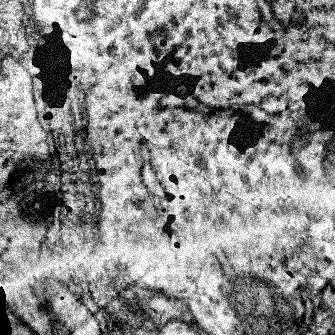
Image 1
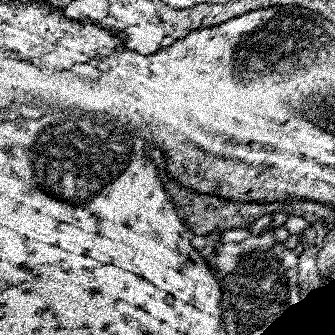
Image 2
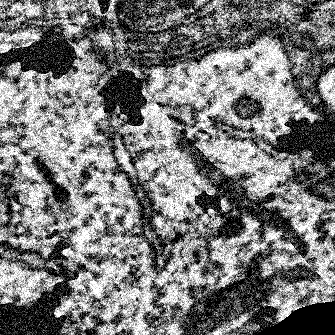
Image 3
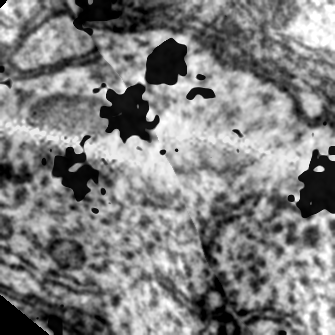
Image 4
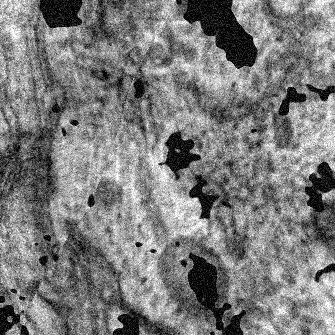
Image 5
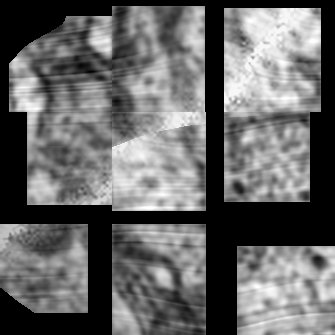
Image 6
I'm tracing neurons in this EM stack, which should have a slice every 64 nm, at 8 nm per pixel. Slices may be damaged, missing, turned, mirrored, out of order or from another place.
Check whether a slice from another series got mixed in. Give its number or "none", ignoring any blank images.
2

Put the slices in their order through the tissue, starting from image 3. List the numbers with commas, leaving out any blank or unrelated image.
3, 1, 5, 4, 6

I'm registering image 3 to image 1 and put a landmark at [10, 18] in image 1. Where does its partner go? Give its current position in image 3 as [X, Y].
[14, 9]

